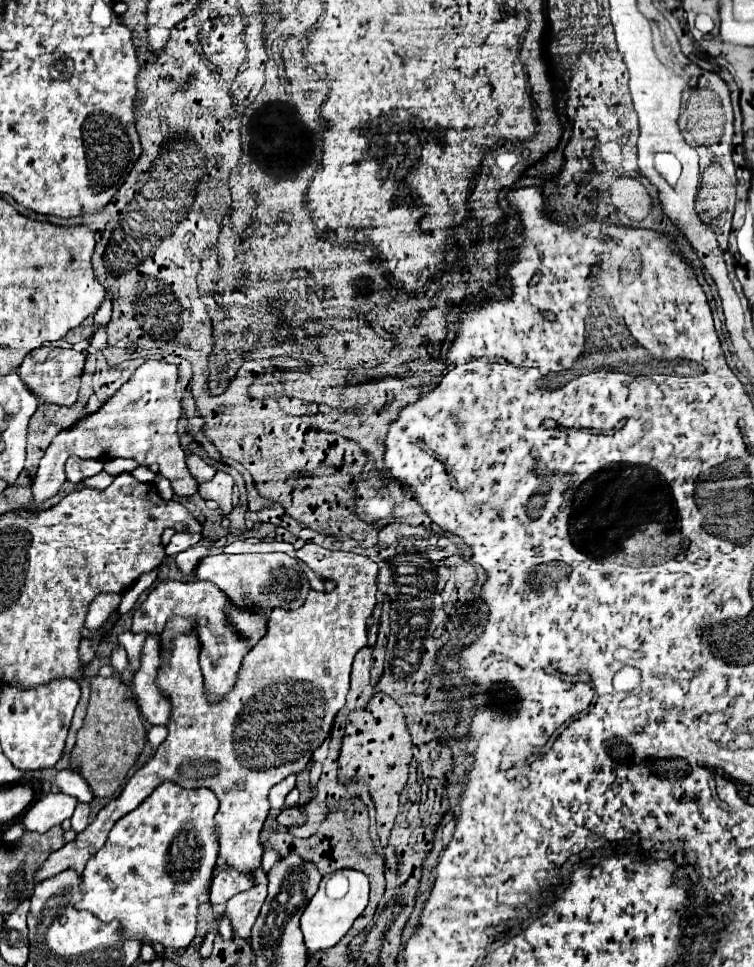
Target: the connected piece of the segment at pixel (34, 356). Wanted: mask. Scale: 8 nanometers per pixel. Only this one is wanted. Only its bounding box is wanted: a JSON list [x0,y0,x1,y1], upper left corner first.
[18,344,84,406]

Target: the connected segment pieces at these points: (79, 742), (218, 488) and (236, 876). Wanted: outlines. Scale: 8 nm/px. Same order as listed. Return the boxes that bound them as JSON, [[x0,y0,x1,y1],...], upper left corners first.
[[70,676,146,798],[198,472,234,518],[210,868,252,908]]

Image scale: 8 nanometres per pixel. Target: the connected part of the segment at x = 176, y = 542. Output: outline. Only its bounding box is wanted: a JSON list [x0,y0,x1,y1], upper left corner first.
[166,534,202,558]

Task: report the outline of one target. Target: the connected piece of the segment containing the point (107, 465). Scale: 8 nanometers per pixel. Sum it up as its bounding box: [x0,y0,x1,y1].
[104,458,138,476]

